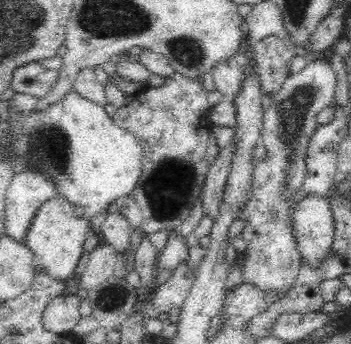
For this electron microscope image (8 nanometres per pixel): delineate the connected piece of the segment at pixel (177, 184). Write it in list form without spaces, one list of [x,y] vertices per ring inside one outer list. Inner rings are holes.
[[[175,73],[165,77],[164,84],[158,88],[147,85],[142,91],[133,95],[132,102],[117,108],[112,114],[116,126],[122,127],[138,138],[142,147],[142,170],[139,181],[124,197],[114,203],[118,211],[130,221],[131,227],[144,233],[160,233],[162,230],[173,231],[180,226],[188,216],[198,198],[201,196],[205,178],[211,168],[208,160],[208,146],[214,124],[210,121],[208,90],[202,86],[199,79],[188,78],[186,75]]]

